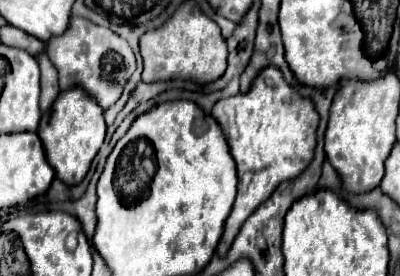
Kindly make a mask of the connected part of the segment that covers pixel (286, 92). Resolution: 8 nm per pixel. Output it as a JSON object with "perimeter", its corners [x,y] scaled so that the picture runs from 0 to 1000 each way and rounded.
{"perimeter":[[[670,239],[645,268],[620,341],[550,362],[535,384],[530,420],[560,478],[600,645],[595,710],[540,906],[550,935],[565,935],[570,891],[580,891],[580,862],[590,862],[600,819],[620,797],[620,775],[630,775],[650,732],[665,732],[700,659],[745,645],[770,609],[770,587],[780,587],[790,536],[795,406],[770,355],[755,355],[710,297],[690,239]]]}

